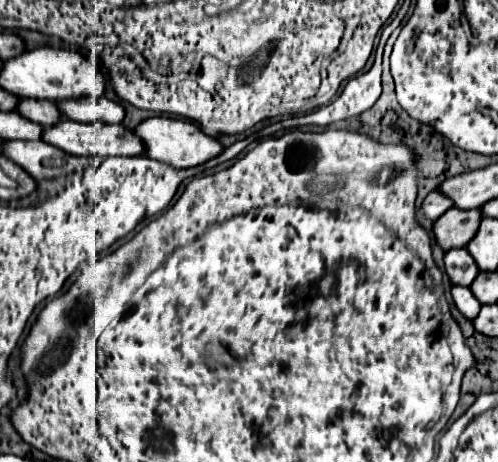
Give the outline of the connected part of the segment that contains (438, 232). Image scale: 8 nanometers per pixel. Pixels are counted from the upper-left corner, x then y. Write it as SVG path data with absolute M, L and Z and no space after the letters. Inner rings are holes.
M449 208L449 212L441 214L437 222L433 222L433 234L441 250L463 248L477 232L481 222L481 210L459 210Z

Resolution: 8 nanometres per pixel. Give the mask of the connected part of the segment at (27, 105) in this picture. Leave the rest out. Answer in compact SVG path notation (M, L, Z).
M21 98L15 112L19 112L23 118L37 122L41 126L57 124L61 120L61 112L57 110L55 102L51 100L37 100L37 98Z

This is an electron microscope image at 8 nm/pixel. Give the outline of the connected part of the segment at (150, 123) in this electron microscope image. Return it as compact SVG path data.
M163 116L147 118L133 132L137 132L137 136L141 136L141 142L145 144L143 156L169 164L171 168L197 166L197 164L217 156L223 150L215 138L203 134L193 122L185 122L185 120L173 120L173 118L163 118Z

